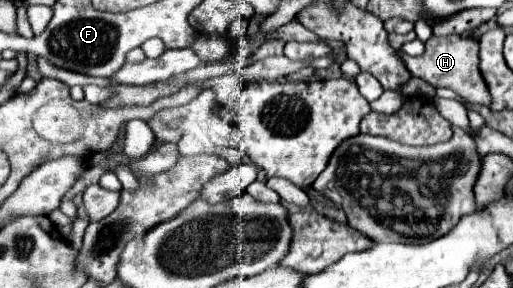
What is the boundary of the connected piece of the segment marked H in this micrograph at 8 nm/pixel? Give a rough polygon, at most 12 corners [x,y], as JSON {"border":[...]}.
{"border":[[432,36],[406,56],[412,76],[472,104],[492,96],[478,68],[478,40]]}

